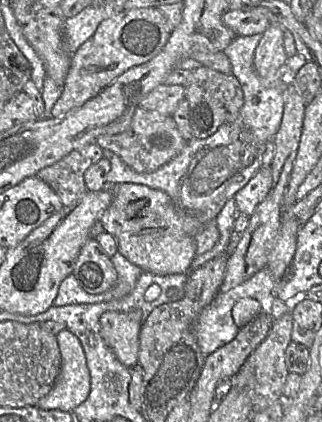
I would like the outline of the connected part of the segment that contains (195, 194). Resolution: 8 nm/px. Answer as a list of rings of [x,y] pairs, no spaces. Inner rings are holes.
[[[262,35],[236,36],[223,50],[231,63],[231,74],[238,78],[244,92],[244,105],[234,121],[224,123],[208,138],[188,140],[175,158],[151,173],[137,173],[125,165],[118,155],[103,149],[103,158],[111,164],[106,187],[132,183],[161,190],[180,210],[199,223],[214,221],[226,202],[234,198],[260,170],[266,144],[274,140],[281,124],[286,85],[279,79],[262,79],[254,69],[254,54]]]

